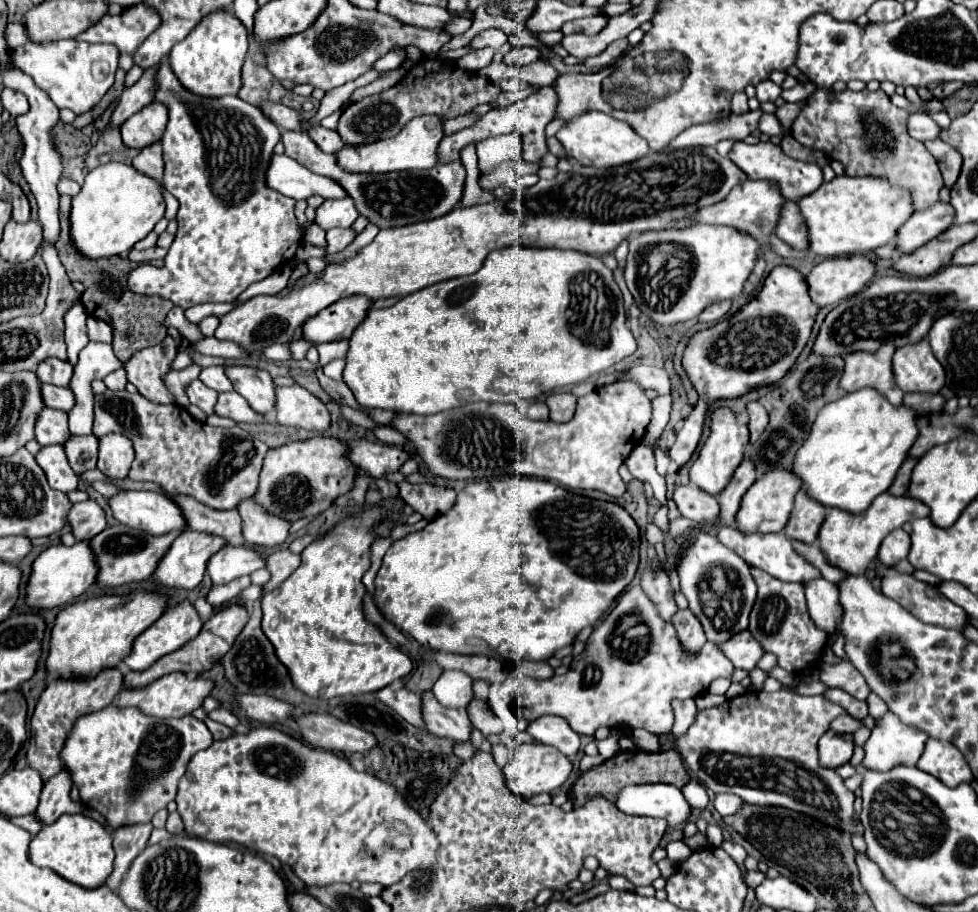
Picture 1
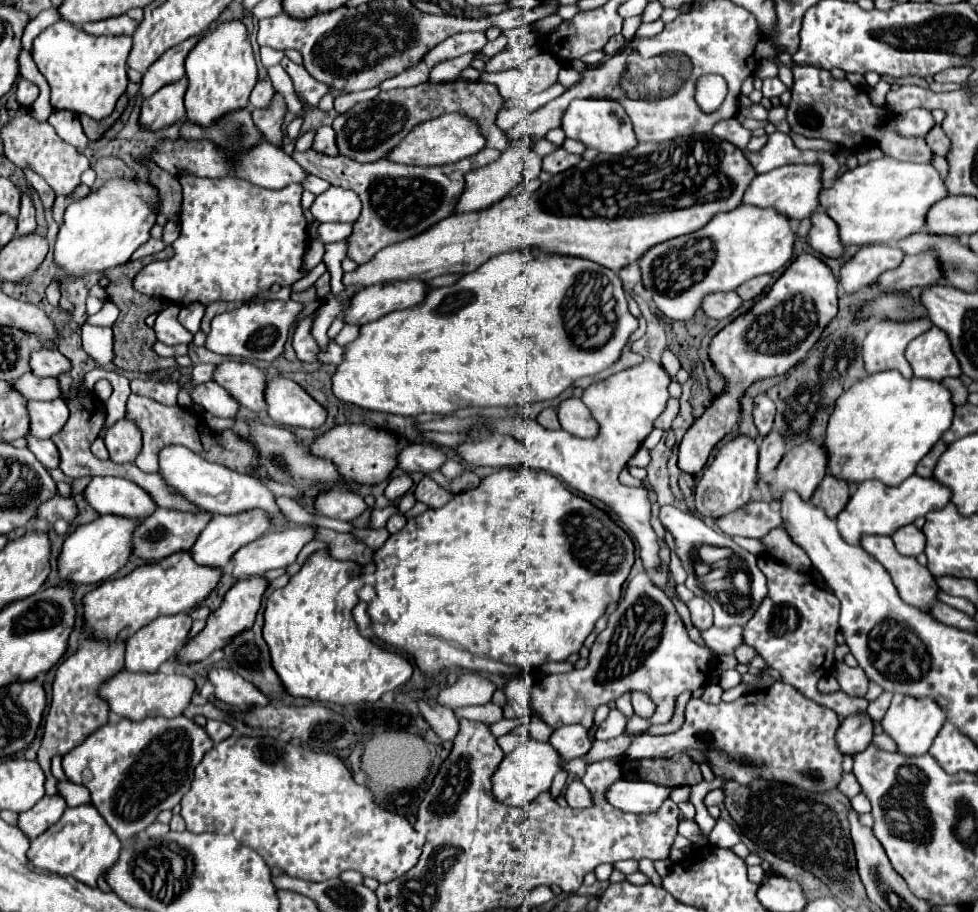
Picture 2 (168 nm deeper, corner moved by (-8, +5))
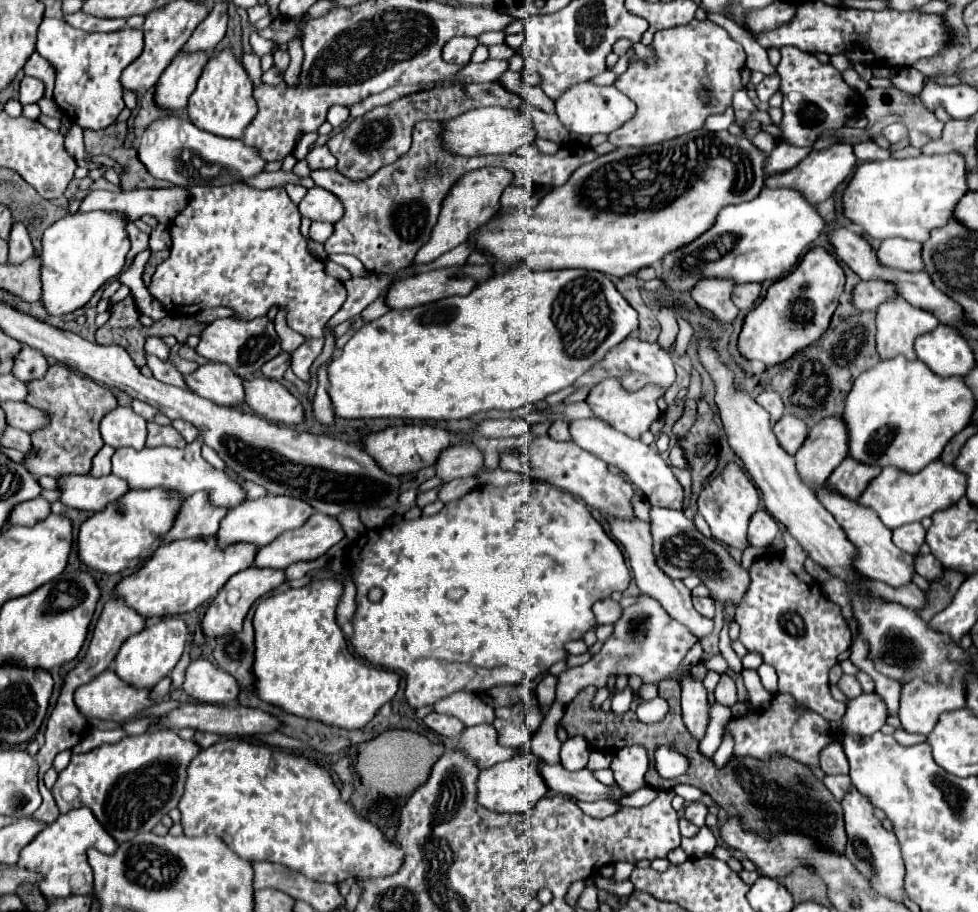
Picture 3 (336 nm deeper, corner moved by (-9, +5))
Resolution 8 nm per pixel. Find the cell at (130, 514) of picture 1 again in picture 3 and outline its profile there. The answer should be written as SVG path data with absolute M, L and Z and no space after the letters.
M58 476L56 488L60 490L60 502L68 508L100 512L106 504L118 500L122 492L128 492L128 484L118 476Z

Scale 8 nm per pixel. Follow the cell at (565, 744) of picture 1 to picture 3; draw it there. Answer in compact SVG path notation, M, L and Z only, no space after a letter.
M576 736L576 738L568 738L562 744L560 750L560 762L566 770L582 770L588 764L588 756L590 756L590 744Z

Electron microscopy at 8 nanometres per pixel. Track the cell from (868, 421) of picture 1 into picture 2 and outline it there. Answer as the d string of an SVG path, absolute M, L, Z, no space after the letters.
M895 370L865 376L837 398L829 416L823 440L827 472L847 484L877 480L885 486L897 486L913 476L915 466L949 428L951 418L951 394L939 382L905 380Z

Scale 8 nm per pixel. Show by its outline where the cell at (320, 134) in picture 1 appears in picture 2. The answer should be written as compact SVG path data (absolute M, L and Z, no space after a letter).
M321 126L317 128L315 134L315 142L313 142L313 150L335 156L337 154L337 142L335 142L335 132L331 126Z

